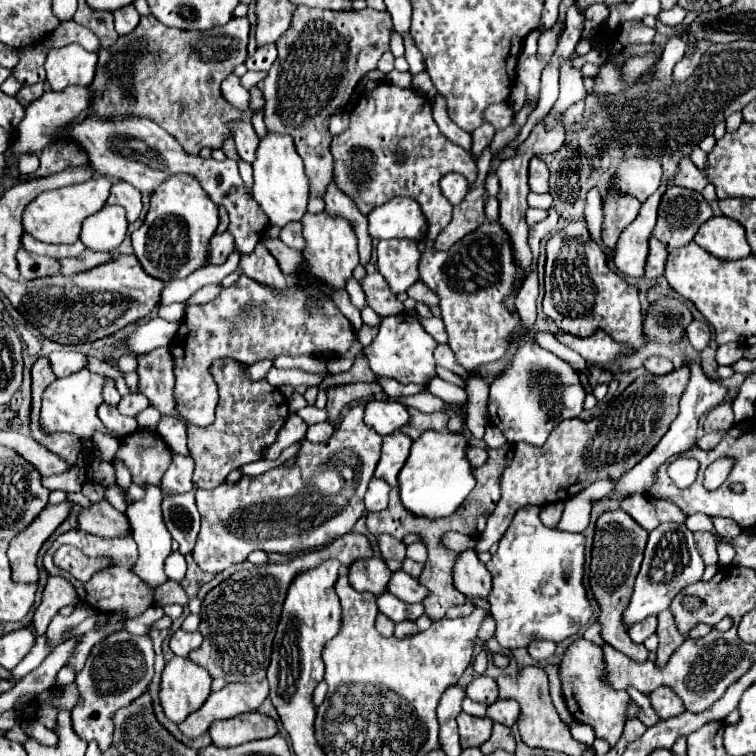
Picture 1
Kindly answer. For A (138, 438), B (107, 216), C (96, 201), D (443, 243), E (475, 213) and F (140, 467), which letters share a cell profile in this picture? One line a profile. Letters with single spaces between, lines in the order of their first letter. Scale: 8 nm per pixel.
A F
B
C
D E

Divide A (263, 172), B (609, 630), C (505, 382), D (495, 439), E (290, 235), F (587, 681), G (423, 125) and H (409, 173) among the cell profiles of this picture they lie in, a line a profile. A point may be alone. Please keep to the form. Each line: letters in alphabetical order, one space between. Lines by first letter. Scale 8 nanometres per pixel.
A
B
C
D
E
F
G H

